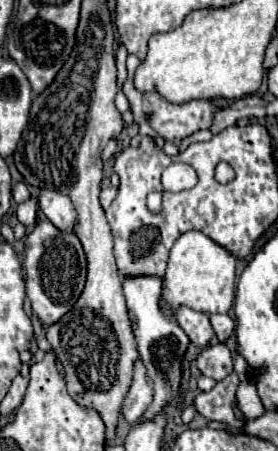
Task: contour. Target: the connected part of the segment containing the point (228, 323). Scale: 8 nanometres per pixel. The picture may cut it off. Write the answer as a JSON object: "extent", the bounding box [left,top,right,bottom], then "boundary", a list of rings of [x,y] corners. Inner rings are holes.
{"extent":[211,315,235,341],"boundary":[[[211,315],[211,325],[219,341],[227,341],[235,331],[235,321],[229,315]]]}

